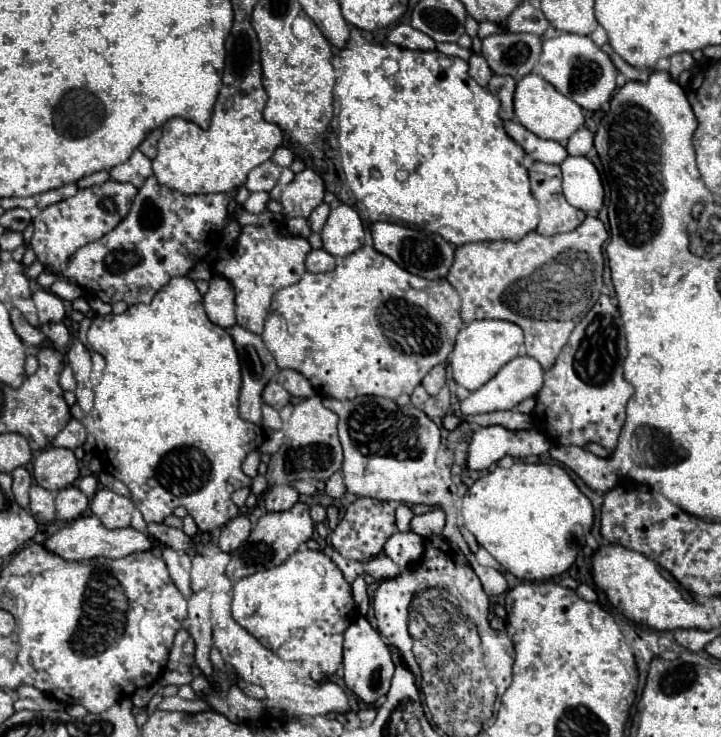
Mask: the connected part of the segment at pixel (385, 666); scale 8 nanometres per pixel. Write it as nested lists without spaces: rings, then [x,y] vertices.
[[[358,618],[344,632],[344,682],[346,686],[360,696],[364,702],[372,704],[390,690],[390,680],[394,676],[396,664],[392,662],[392,652],[382,640],[380,632],[370,626],[366,618]]]

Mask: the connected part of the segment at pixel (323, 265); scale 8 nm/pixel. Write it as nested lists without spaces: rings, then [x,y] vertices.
[[[312,250],[306,256],[306,270],[308,272],[330,272],[336,266],[334,256],[326,250]]]

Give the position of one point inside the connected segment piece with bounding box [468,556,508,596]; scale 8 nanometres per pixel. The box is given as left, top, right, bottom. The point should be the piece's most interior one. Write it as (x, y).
(494, 583)

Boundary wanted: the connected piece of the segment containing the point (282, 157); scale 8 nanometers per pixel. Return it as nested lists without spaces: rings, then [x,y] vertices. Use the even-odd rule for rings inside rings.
[[[280,146],[280,148],[274,152],[274,162],[276,162],[278,166],[290,166],[292,160],[294,160],[292,150],[288,150],[288,148],[284,148],[284,146]]]

